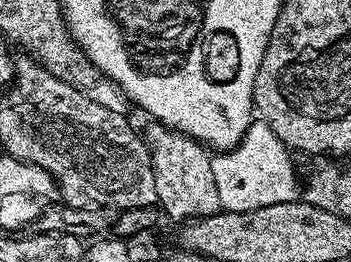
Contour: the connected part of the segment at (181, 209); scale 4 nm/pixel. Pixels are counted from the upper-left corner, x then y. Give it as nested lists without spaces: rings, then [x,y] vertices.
[[[159,123],[149,126],[148,130],[143,130],[142,136],[154,167],[156,200],[165,214],[179,223],[187,223],[221,212],[218,186],[214,183],[213,154],[199,141],[177,129],[167,129]]]

